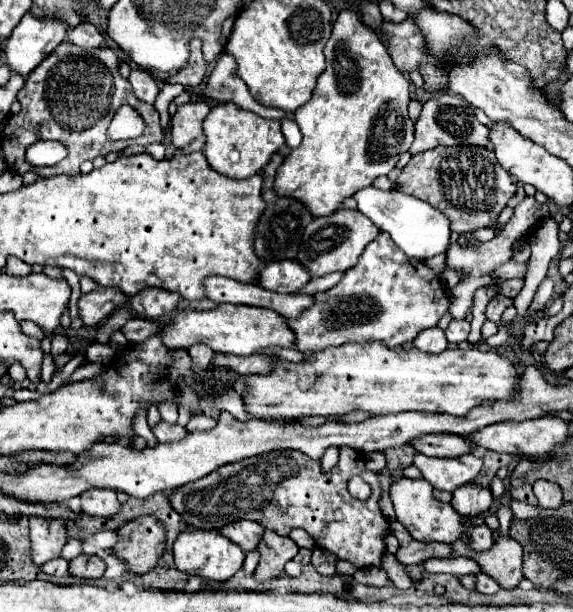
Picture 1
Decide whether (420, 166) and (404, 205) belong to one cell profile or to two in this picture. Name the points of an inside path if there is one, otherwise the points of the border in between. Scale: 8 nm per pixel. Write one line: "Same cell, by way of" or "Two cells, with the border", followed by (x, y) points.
Two cells, with the border (394, 188), (442, 210), (450, 219), (450, 228), (453, 232)

